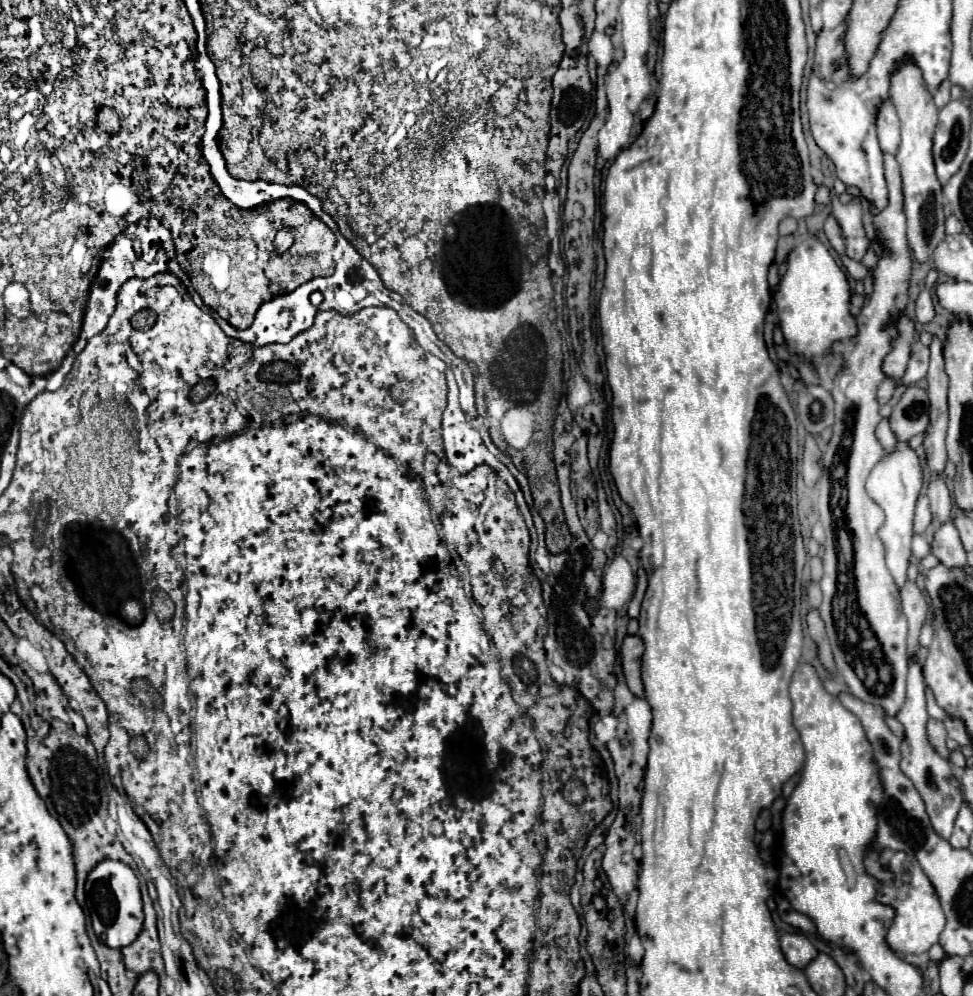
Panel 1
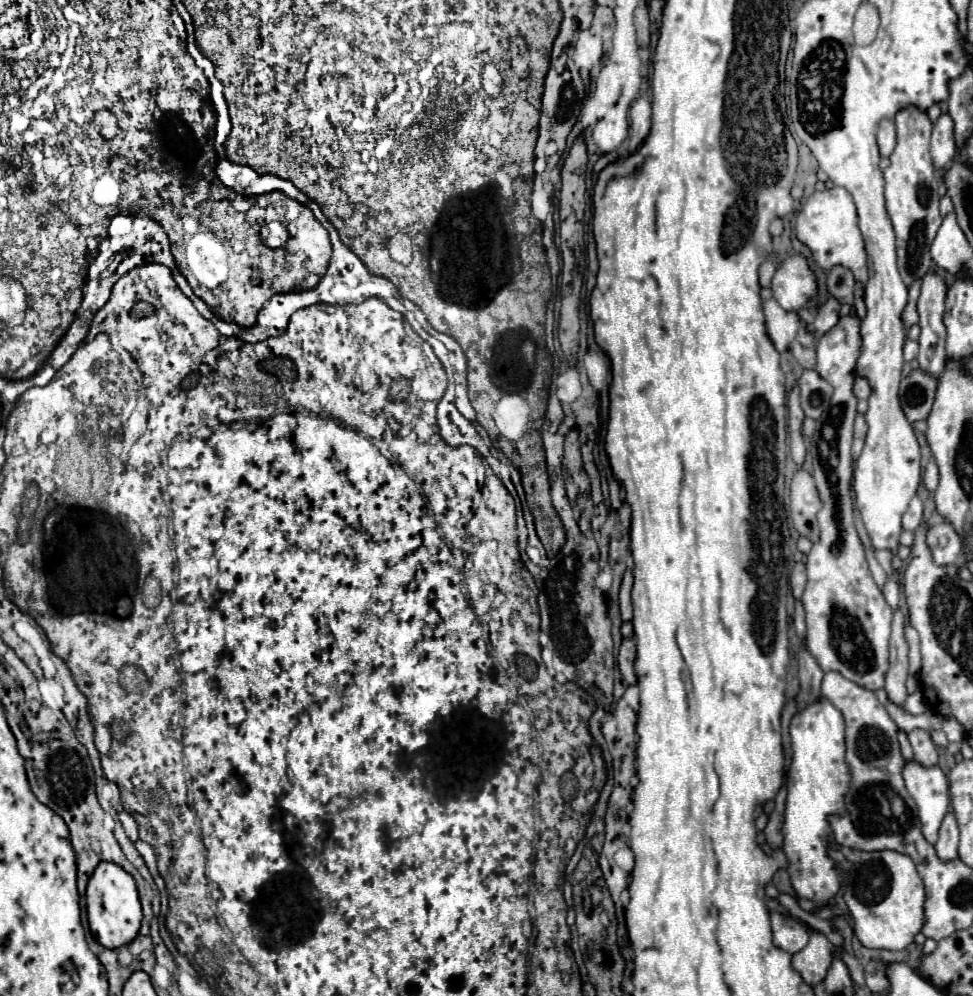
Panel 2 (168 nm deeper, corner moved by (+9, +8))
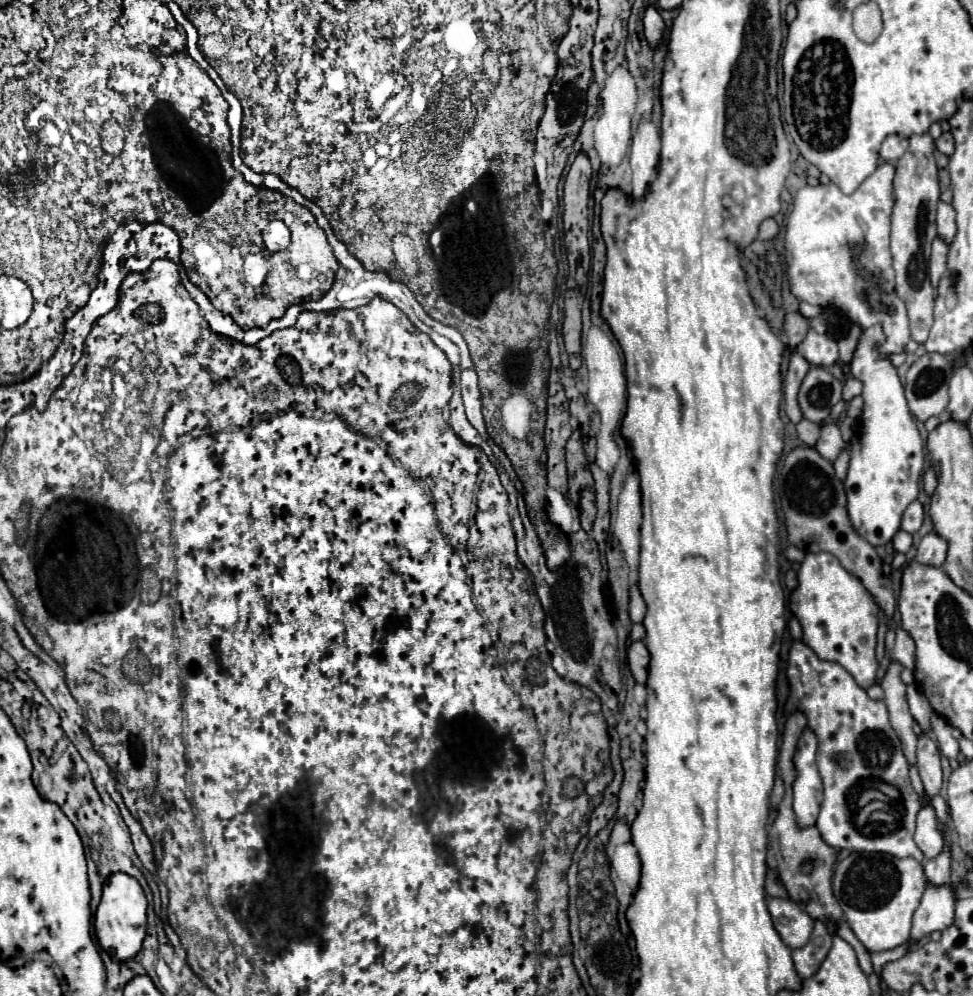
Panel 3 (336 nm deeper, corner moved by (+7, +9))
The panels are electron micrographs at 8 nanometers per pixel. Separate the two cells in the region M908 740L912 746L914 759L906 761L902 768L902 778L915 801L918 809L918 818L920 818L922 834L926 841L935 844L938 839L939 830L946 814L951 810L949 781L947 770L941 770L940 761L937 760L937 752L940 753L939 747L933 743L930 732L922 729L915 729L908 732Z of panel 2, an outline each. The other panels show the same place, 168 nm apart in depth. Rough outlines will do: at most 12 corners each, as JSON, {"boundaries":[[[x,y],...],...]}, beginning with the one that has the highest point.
{"boundaries":[[[929,731],[908,732],[914,760],[923,766],[940,764]],[[906,761],[902,778],[922,834],[937,842],[951,810],[947,770]]]}

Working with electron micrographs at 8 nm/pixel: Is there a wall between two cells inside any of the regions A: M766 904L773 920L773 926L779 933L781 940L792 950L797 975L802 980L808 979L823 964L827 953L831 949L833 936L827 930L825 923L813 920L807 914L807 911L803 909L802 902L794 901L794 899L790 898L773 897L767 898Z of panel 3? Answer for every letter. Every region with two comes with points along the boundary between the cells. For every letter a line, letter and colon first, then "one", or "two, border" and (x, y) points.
A: two, border (815, 920), (806, 942), (792, 950)

